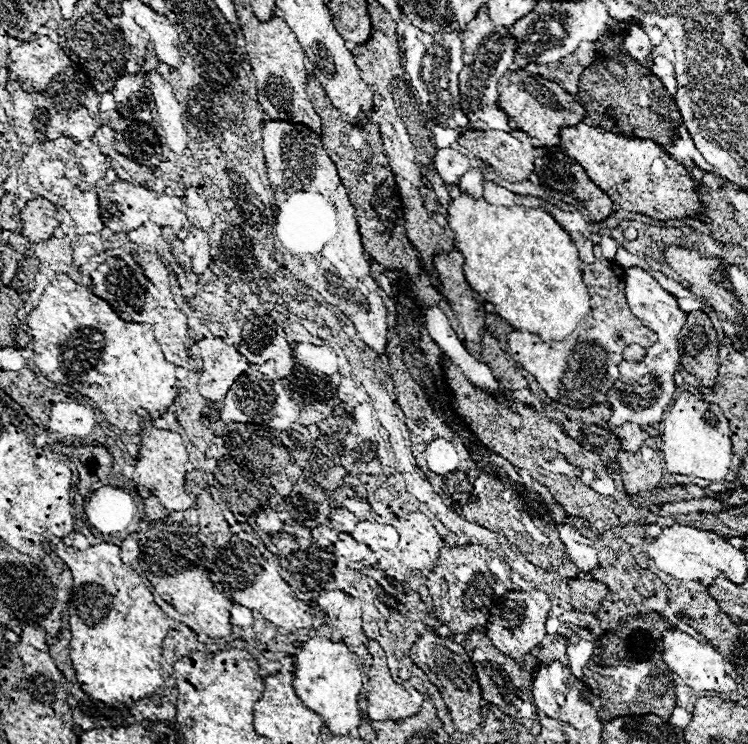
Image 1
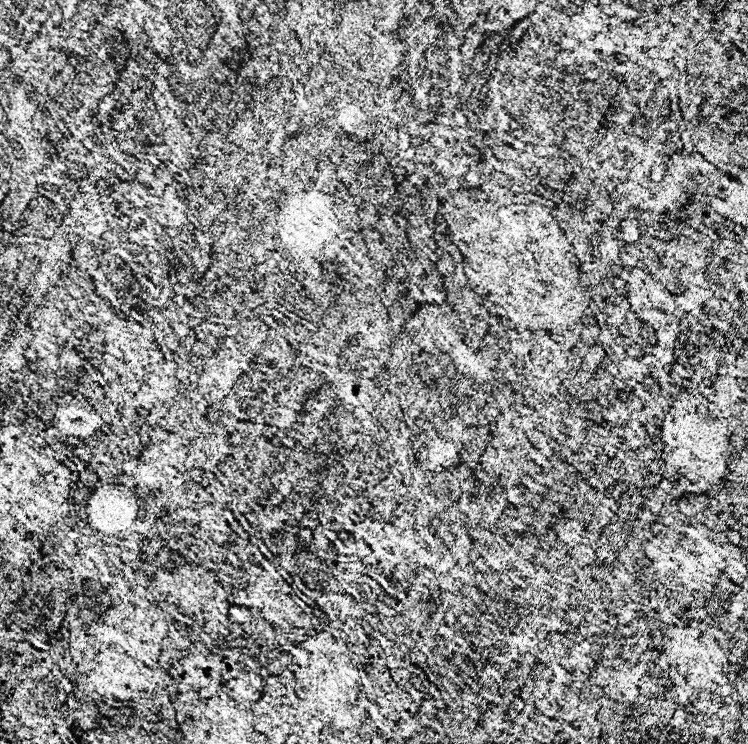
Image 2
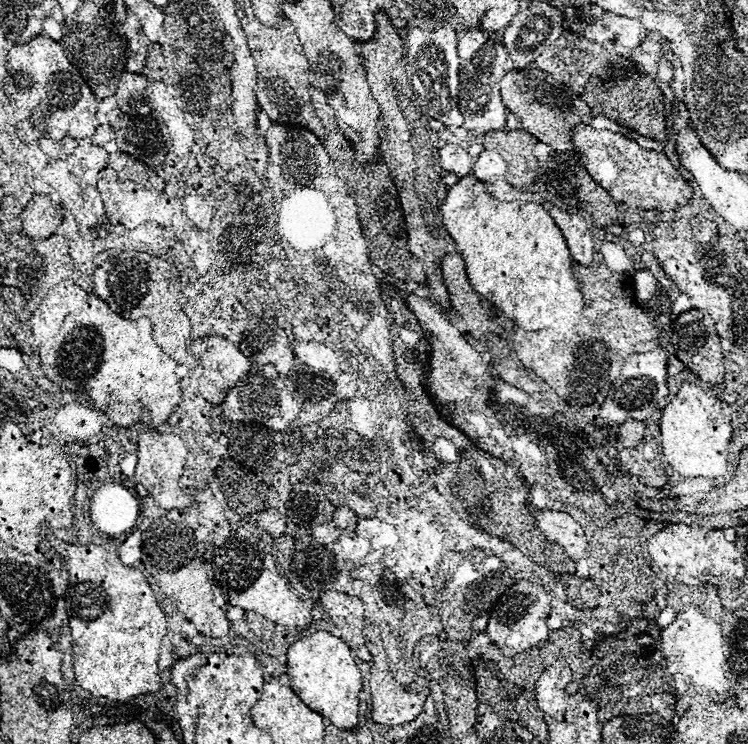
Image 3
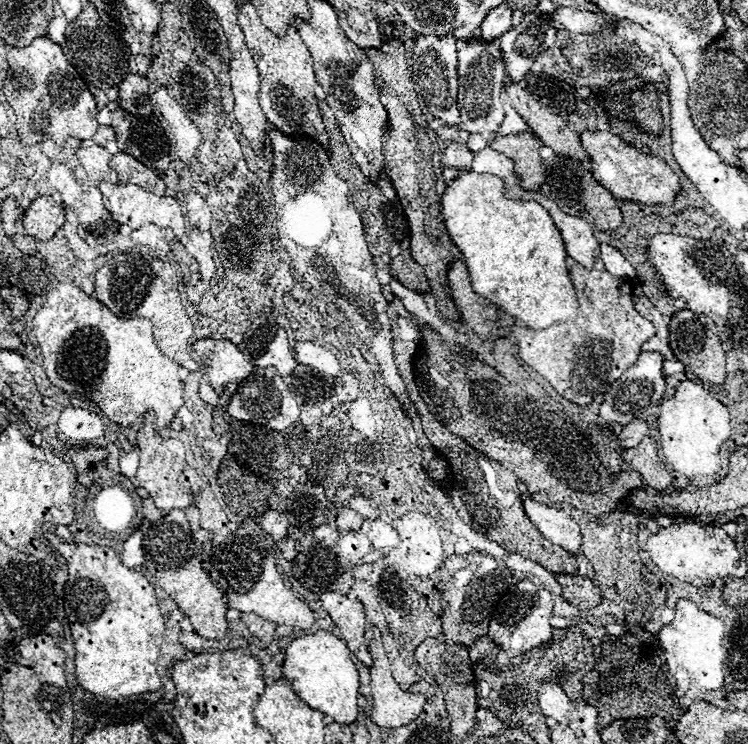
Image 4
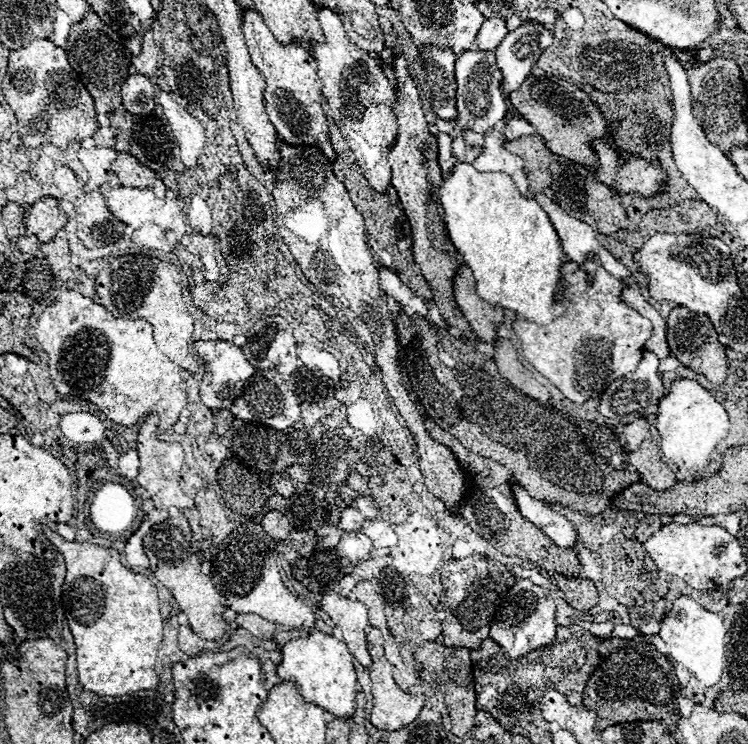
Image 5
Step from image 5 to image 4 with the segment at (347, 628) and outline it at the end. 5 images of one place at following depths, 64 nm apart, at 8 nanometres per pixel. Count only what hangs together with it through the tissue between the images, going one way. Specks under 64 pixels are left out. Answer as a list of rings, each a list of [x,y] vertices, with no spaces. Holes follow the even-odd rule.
[[[324,592],[320,596],[324,610],[334,620],[334,624],[340,628],[342,638],[346,640],[350,652],[366,666],[370,666],[370,654],[364,644],[364,626],[366,626],[366,614],[364,606],[358,600],[350,600],[336,592]]]

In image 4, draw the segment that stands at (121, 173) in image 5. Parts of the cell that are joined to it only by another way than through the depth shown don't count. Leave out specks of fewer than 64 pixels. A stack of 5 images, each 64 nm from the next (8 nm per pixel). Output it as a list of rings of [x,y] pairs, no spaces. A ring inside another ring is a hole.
[[[118,152],[110,160],[112,170],[118,174],[120,182],[136,182],[136,186],[144,186],[146,190],[156,190],[156,194],[166,192],[166,184],[144,164],[140,164],[136,158],[130,154]]]

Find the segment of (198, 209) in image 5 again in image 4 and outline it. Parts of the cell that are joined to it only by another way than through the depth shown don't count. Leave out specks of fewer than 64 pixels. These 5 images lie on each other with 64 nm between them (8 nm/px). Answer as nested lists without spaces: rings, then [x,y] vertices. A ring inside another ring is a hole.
[[[194,192],[188,194],[188,220],[198,230],[210,230],[210,226],[212,226],[210,208],[206,206],[204,198],[194,194]]]

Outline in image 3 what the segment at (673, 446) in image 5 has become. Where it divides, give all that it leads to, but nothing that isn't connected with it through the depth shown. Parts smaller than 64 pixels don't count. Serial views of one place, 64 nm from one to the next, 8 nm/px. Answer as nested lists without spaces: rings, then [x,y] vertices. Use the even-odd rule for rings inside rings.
[[[686,382],[676,398],[668,402],[660,418],[660,444],[666,464],[682,476],[704,476],[720,480],[726,474],[726,448],[732,436],[730,420],[722,412],[722,402],[704,388]]]

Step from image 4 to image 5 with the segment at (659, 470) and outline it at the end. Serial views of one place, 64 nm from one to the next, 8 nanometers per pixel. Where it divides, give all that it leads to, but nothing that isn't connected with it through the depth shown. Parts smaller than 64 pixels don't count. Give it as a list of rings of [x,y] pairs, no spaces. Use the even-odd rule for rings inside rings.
[[[646,438],[636,452],[628,452],[626,460],[636,468],[640,480],[654,490],[666,490],[676,484],[676,474],[664,462],[654,438]]]

